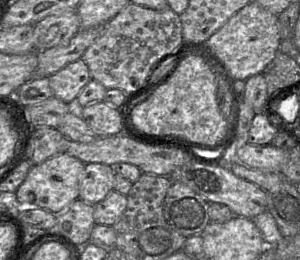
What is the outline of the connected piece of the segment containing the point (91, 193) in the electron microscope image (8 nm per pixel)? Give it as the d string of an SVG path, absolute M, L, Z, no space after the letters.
M102 163L85 164L80 179L80 199L95 205L114 190L116 172L112 166Z

